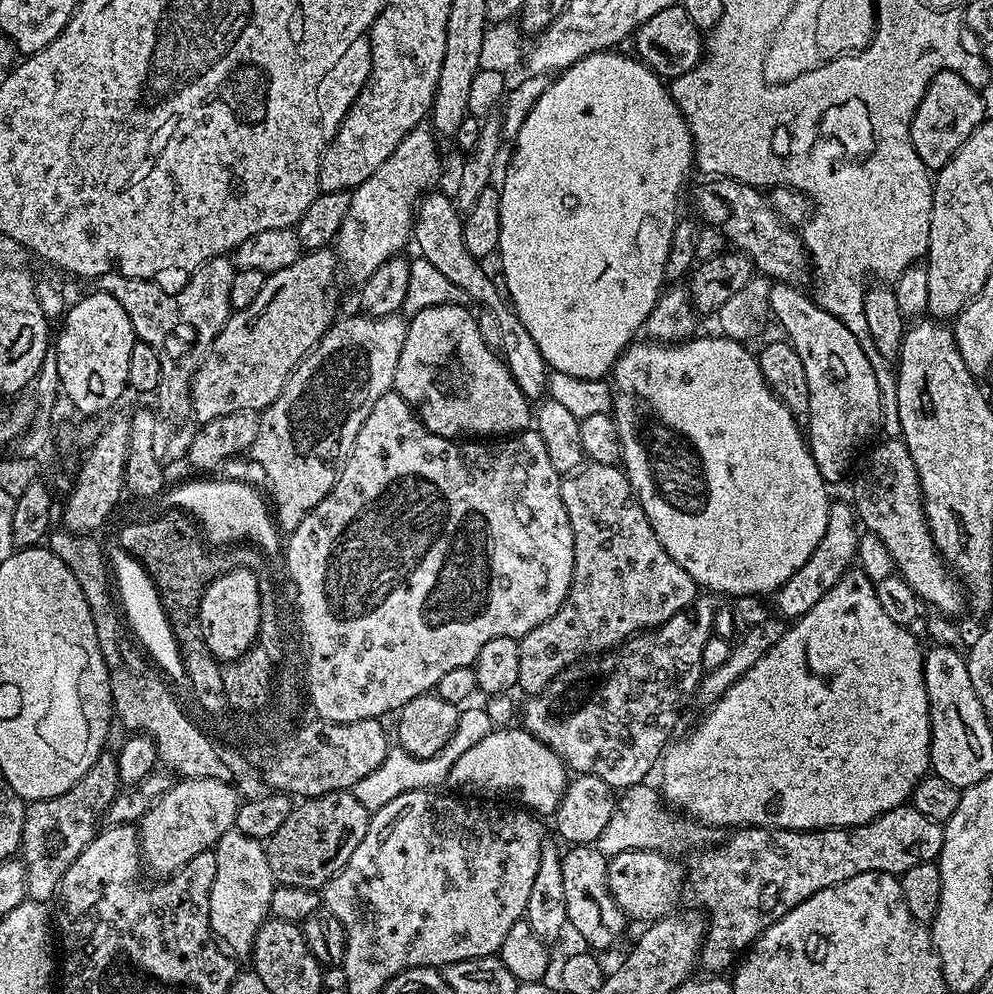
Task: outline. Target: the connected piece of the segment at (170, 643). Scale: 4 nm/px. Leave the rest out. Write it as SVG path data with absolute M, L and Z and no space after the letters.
M118 542L107 545L106 555L110 561L111 575L114 577L114 588L118 593L118 604L122 609L122 616L127 627L128 624L132 627L133 634L131 633L131 635L134 637L135 643L143 649L147 659L153 665L156 663L165 672L163 675L173 685L176 683L183 690L187 689L189 682L180 657L179 644L175 640L174 630L166 618L166 610L158 598L158 590L154 586L154 582L148 577L144 567Z

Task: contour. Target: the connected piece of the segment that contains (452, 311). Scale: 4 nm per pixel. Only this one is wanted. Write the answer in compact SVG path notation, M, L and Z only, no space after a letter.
M446 305L430 306L426 310L422 310L418 314L414 314L407 321L405 330L405 342L402 345L401 357L398 358L396 383L394 391L407 403L411 404L413 412L422 423L430 429L434 434L439 436L447 436L449 438L507 438L515 433L525 431L533 423L534 408L527 396L522 390L518 390L518 386L514 382L514 378L510 374L507 364L497 354L497 351L486 344L482 338L481 331L478 330L478 319L472 316L471 307L465 305Z

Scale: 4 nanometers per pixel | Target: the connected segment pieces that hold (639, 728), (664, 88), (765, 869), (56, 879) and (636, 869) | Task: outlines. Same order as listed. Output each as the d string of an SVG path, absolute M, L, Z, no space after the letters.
M701 595L690 607L674 614L674 618L662 622L657 628L631 636L623 644L589 659L588 668L584 662L571 664L565 672L555 676L550 686L525 699L528 701L522 704L524 731L550 745L573 773L602 778L602 782L614 790L627 790L635 784L645 783L670 743L671 732L684 708L684 699L699 689L702 649L714 635L716 626L718 604L711 599L715 600L711 595Z
M620 50L591 52L586 58L564 69L549 83L548 89L528 111L526 122L522 122L522 130L518 130L513 144L516 145L512 148L512 161L504 172L504 184L499 185L502 234L498 257L500 268L504 271L502 284L507 299L516 309L518 318L522 318L522 326L530 330L530 338L534 338L538 350L542 350L542 358L551 371L583 380L607 377L616 365L617 358L637 339L636 331L639 333L643 329L650 310L654 310L666 284L666 254L670 254L670 242L678 219L676 207L680 204L676 195L683 190L688 175L694 172L694 149L688 123L674 102L669 85L652 69L640 63L635 55L623 56Z
M901 806L853 828L822 828L818 832L737 828L729 836L732 837L728 844L701 854L700 872L693 876L691 873L690 876L690 888L700 895L699 907L708 908L704 945L700 947L698 961L699 967L704 967L703 971L708 974L727 973L727 968L731 969L737 957L755 944L766 929L774 926L774 922L781 920L790 910L794 910L794 906L818 894L818 890L826 890L838 882L846 882L846 878L854 878L854 874L889 872L891 876L899 877L910 870L910 866L933 863L944 845L944 824L931 820L913 806Z
M105 750L89 772L82 774L82 778L66 790L66 794L58 794L58 798L33 800L25 807L19 855L26 870L28 899L48 902L55 897L60 890L62 874L70 870L70 862L74 862L74 858L78 858L78 854L82 854L94 839L105 810L110 802L114 802L121 787L116 757Z
M630 850L611 857L608 862L608 885L614 902L624 911L625 917L643 922L660 920L677 907L680 891L686 888L686 872L675 864L671 855L663 852Z

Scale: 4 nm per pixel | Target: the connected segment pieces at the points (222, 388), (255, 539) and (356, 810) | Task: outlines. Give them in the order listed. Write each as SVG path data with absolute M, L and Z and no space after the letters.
M331 247L305 251L294 266L267 273L258 298L254 298L250 306L235 309L229 315L192 379L192 412L200 424L222 418L222 414L259 414L282 394L282 386L286 386L292 371L307 358L337 319L336 303L340 296L336 293L336 268L338 272L338 257Z
M200 478L204 480L196 480L194 482L186 482L174 489L167 491L167 504L176 510L183 510L188 515L195 518L200 525L203 535L209 543L220 544L222 542L232 542L234 540L242 540L248 538L252 543L256 544L262 551L270 556L281 555L282 552L282 534L279 525L275 521L275 517L267 499L250 485L238 480L208 480L212 478Z
M352 790L324 792L320 796L301 799L293 807L286 822L282 822L282 827L274 830L274 834L266 841L273 880L277 885L323 889L325 884L329 884L343 870L346 862L350 862L350 854L354 854L358 842L362 842L362 838L366 838L369 819L370 813L366 810L366 806L362 806L362 802L358 802L356 793Z

